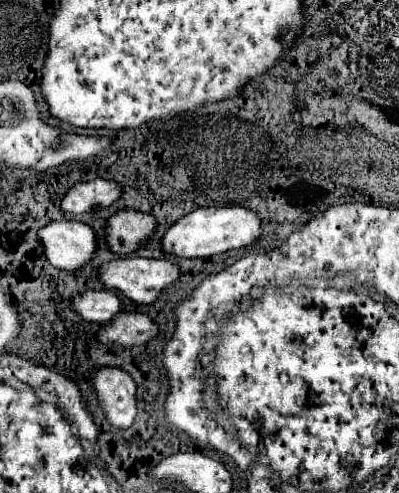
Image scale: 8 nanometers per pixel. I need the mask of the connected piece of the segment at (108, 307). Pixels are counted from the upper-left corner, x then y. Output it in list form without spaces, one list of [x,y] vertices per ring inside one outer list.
[[[86,291],[74,295],[74,311],[94,323],[110,323],[120,311],[122,311],[122,301],[116,293],[112,291]]]

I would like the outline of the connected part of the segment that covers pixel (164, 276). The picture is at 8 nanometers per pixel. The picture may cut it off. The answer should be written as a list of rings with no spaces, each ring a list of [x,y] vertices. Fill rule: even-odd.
[[[120,257],[112,263],[106,263],[100,267],[98,271],[98,279],[110,287],[110,289],[118,289],[122,295],[126,295],[128,299],[132,299],[134,303],[140,305],[154,305],[156,299],[160,297],[160,293],[172,285],[174,281],[180,279],[180,269],[178,265],[174,265],[172,261],[166,259],[144,259],[144,257]]]

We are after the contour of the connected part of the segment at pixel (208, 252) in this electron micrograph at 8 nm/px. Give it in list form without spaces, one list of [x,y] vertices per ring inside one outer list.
[[[234,205],[234,207],[200,207],[180,221],[176,221],[164,235],[162,245],[166,253],[176,257],[214,257],[230,249],[242,249],[260,239],[262,221],[252,209]]]

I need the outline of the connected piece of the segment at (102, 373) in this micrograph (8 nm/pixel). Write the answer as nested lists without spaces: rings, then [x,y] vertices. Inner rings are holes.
[[[102,367],[94,371],[94,389],[100,405],[114,427],[128,429],[136,417],[136,383],[116,367]]]

